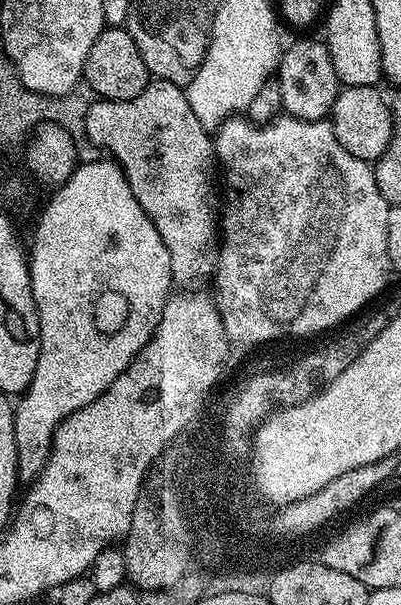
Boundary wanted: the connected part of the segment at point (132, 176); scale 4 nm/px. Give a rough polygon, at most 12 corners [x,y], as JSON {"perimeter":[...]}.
{"perimeter":[[185,88],[96,99],[117,161],[168,247],[174,285],[220,252],[214,139]]}

